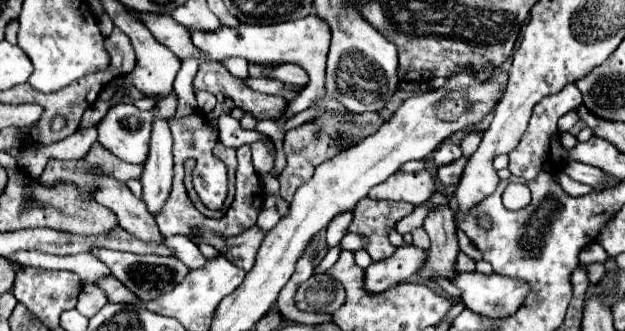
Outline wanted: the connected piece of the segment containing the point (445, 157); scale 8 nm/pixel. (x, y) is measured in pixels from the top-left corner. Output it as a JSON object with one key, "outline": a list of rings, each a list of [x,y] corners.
{"outline":[[[443,145],[443,147],[435,153],[433,161],[435,161],[435,165],[439,167],[439,165],[455,163],[459,157],[461,157],[461,153],[459,153],[459,147],[457,147],[457,145]]]}

